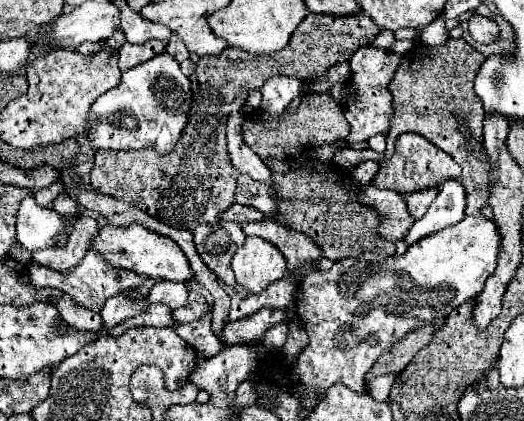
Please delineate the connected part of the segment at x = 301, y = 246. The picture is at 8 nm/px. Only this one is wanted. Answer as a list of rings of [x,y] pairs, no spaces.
[[[260,220],[260,222],[244,222],[242,230],[246,236],[258,236],[274,246],[284,254],[288,260],[288,272],[292,274],[294,268],[298,268],[302,262],[318,260],[322,256],[322,250],[310,240],[306,234],[296,232],[292,228],[286,228],[274,220]]]

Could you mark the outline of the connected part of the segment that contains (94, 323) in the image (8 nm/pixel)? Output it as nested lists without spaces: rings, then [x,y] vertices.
[[[62,292],[62,296],[54,298],[52,304],[56,308],[60,308],[62,312],[62,318],[70,324],[70,326],[76,326],[76,328],[90,328],[92,332],[98,332],[102,328],[102,318],[100,314],[84,308],[84,306],[78,306],[72,298],[66,296],[66,292]]]

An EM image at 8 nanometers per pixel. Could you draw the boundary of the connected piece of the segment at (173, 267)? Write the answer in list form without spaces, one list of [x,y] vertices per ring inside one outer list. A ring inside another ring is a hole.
[[[132,224],[128,228],[100,226],[100,234],[98,238],[94,238],[92,248],[96,248],[98,252],[102,250],[110,264],[116,264],[118,268],[128,268],[132,272],[138,272],[150,278],[162,278],[170,282],[190,282],[194,278],[190,264],[184,252],[178,248],[178,244],[166,236],[150,232],[140,224]]]

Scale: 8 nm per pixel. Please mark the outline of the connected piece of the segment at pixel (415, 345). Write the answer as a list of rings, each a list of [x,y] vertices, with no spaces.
[[[430,324],[426,328],[410,332],[410,336],[404,336],[390,352],[382,354],[374,362],[374,366],[366,374],[366,382],[376,376],[382,376],[382,374],[400,374],[406,368],[406,364],[416,356],[416,352],[430,342],[434,328],[436,328],[436,324]]]

